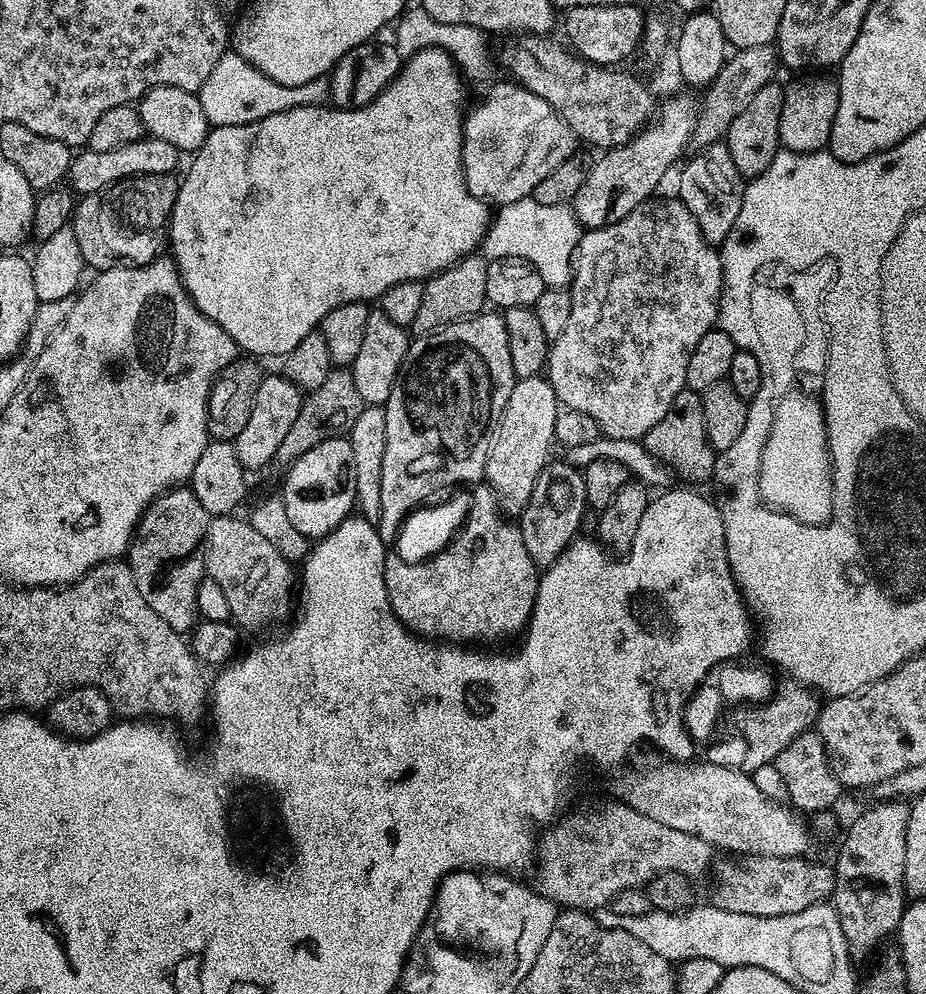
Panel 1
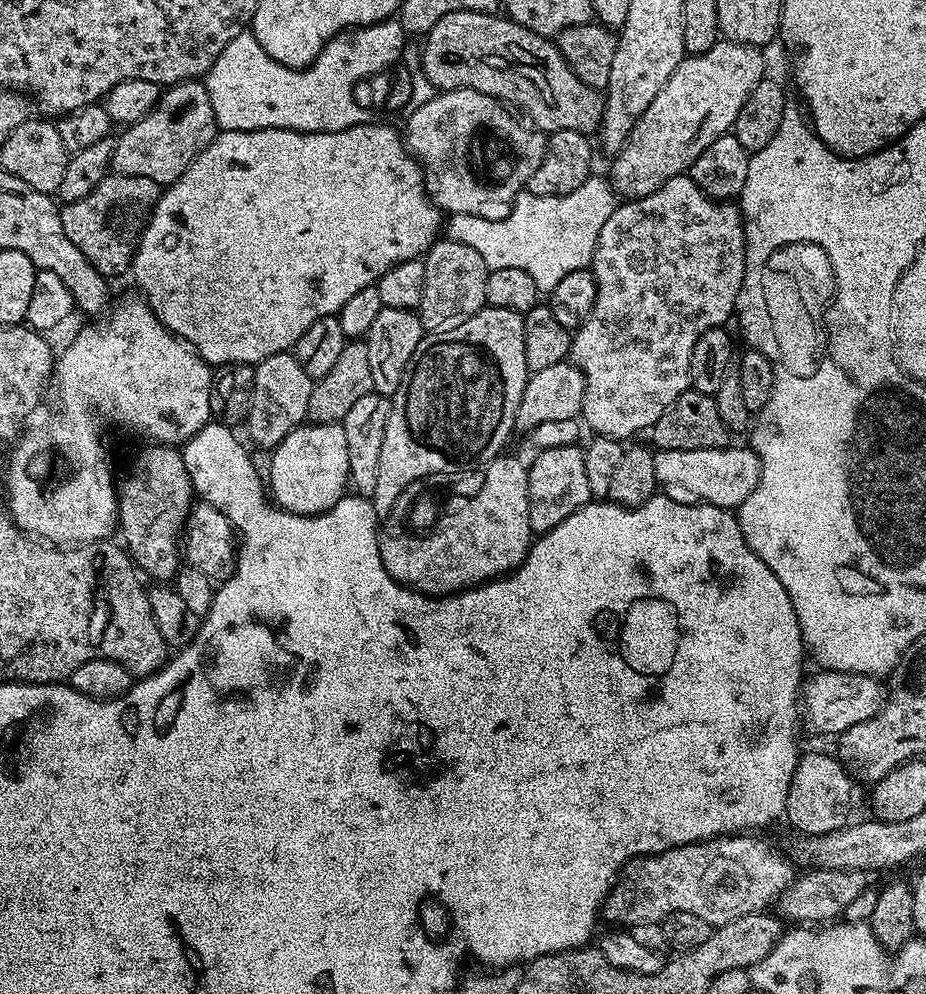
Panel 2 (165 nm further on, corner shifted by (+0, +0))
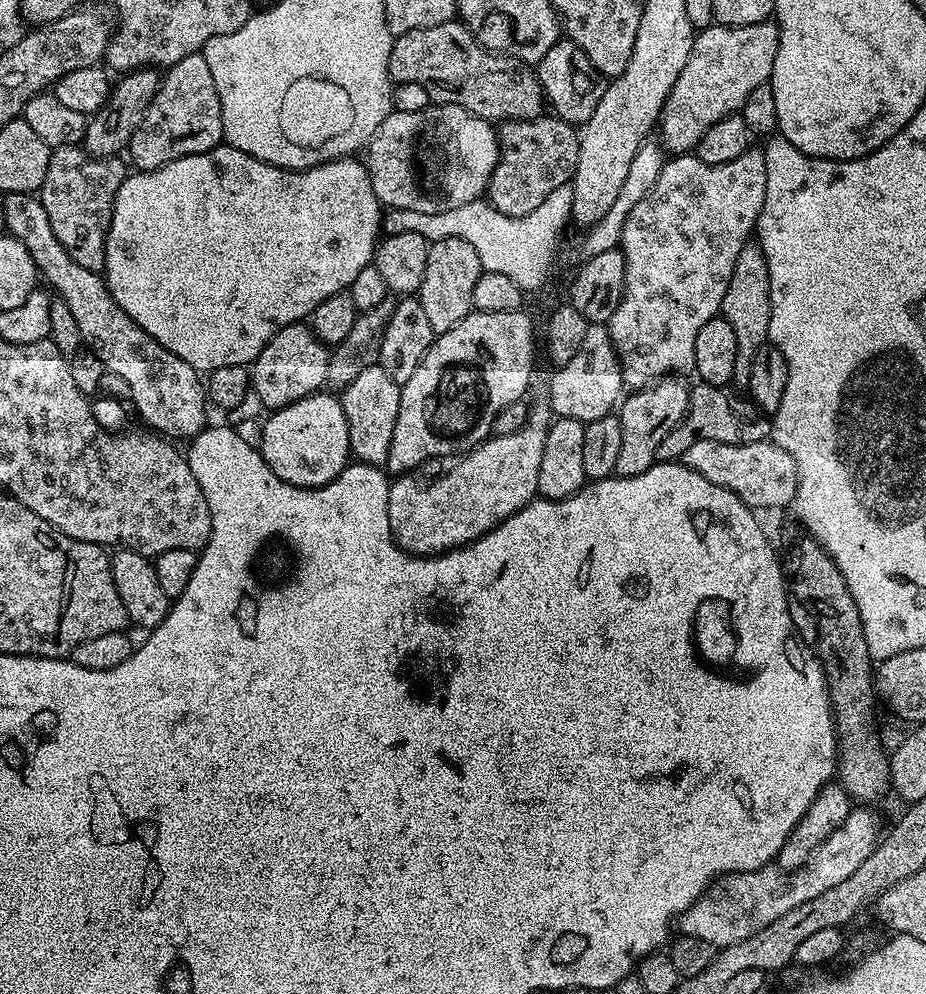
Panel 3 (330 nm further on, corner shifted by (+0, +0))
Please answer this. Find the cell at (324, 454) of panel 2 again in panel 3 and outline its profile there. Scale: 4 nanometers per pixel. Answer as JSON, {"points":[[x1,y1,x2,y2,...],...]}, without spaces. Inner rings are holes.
{"points":[[321,390,315,396,277,408,269,415,272,416,269,420,263,421,260,455,278,478,299,488,320,488,329,484,350,463,346,414,339,399,326,393]]}

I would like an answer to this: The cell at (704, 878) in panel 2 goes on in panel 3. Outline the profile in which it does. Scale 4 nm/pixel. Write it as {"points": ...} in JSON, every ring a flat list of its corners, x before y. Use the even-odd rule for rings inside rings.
{"points":[[853,807,846,822,842,822,842,826,838,826,838,830,834,830,834,834,830,834,814,854,810,854,806,863,793,872,769,866,753,872,729,872,713,880,705,888,703,896,679,916,679,931,686,936,702,938,717,950,729,948,734,946,734,942,742,942,742,938,750,938,750,934,758,934,762,926,770,926,770,922,782,918,786,910,794,910,794,906,802,906,802,902,810,902,810,898,818,898,818,894,839,886,854,874,854,870,858,870,858,866,862,866,862,862,866,862,866,858,870,858,870,854,874,854,882,839,880,820,868,808,871,807]]}

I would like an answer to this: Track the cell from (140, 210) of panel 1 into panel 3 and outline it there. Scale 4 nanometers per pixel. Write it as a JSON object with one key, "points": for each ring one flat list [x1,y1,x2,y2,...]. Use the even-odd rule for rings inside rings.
{"points":[[71,144,58,146,50,154,50,166,46,166,46,182,42,182,38,198,50,218,54,238,62,242,66,254,86,266,86,270,103,273,104,247,112,221,112,211,118,190,126,175,120,156,97,158,89,156,83,147]]}

